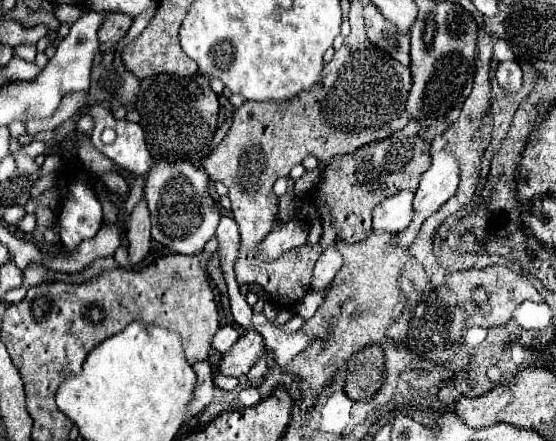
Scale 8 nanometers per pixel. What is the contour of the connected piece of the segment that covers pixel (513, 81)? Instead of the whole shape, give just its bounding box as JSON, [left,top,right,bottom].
[495,61,523,93]

